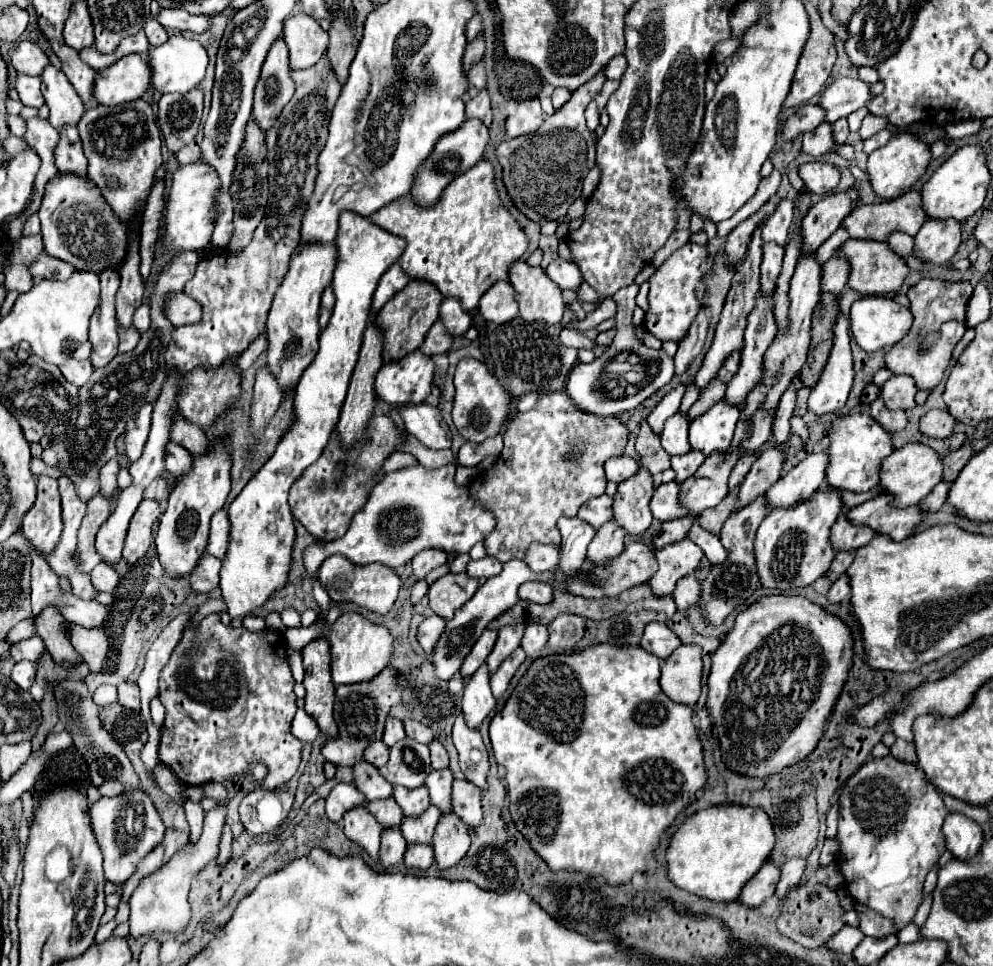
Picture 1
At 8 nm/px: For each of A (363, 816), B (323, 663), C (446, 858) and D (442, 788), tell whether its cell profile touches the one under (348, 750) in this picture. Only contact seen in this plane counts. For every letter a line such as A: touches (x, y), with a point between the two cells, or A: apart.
A: apart
B: touches (333, 716)
C: apart
D: apart

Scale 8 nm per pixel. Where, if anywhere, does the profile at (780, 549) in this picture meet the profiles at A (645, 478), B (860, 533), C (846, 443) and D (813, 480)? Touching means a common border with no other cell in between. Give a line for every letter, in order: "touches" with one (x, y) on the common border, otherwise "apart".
A: apart
B: touches (831, 529)
C: touches (835, 488)
D: touches (799, 501)

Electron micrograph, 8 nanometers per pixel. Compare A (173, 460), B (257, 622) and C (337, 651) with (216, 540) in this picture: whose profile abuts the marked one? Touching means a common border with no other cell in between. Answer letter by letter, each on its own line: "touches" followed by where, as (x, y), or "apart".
A: apart
B: apart
C: apart

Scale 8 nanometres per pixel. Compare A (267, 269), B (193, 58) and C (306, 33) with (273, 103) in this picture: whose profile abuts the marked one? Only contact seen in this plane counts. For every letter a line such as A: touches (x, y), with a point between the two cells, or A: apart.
A: touches (288, 100)
B: apart
C: touches (287, 52)

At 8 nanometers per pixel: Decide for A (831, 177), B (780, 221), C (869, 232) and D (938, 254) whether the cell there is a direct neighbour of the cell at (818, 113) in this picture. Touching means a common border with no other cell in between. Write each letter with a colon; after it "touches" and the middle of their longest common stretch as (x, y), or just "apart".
A: apart
B: apart
C: apart
D: apart

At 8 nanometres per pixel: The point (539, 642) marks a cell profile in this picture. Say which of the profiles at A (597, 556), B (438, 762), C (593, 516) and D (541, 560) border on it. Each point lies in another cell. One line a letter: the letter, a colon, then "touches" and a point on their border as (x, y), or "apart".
A: apart
B: apart
C: apart
D: apart

